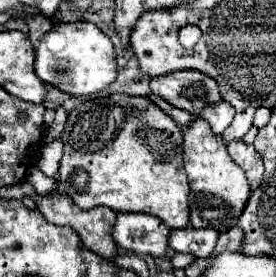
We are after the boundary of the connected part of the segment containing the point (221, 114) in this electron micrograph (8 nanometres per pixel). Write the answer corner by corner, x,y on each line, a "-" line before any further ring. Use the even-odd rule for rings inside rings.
220,101
220,103
214,103
214,105
206,105
198,117
206,119
208,125
212,127
212,131
216,135
220,135
232,123
234,107
230,107
226,101

